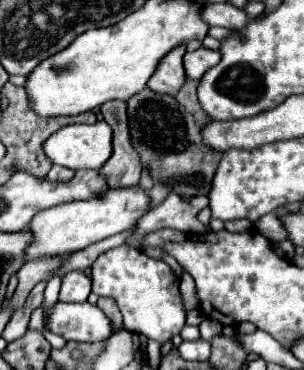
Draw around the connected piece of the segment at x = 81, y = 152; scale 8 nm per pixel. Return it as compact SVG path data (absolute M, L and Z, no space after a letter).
M100 120L96 124L64 126L44 142L44 154L52 164L58 164L58 166L64 166L70 170L78 170L78 168L98 170L112 154L112 130L104 120Z

